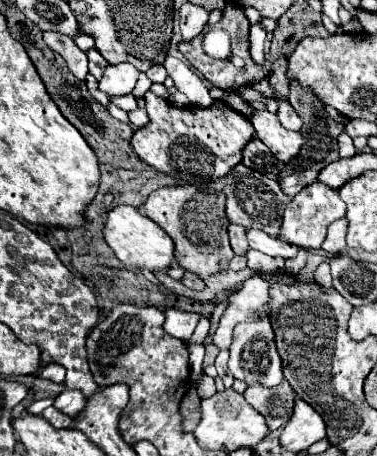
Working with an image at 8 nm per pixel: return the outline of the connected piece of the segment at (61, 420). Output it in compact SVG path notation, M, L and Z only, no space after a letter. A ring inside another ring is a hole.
M50 406L50 408L46 408L44 410L44 414L42 414L54 428L70 428L72 426L72 420L64 414L64 412L58 412L54 406Z

